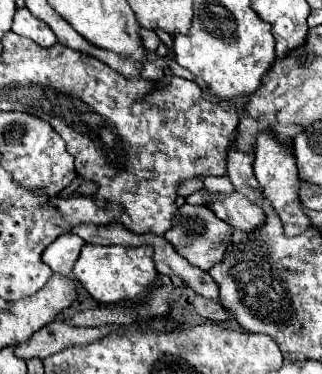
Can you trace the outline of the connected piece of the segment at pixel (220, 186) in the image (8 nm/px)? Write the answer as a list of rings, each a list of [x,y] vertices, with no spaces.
[[[226,175],[199,177],[199,179],[204,183],[206,190],[213,193],[229,194],[235,191],[234,186]]]

